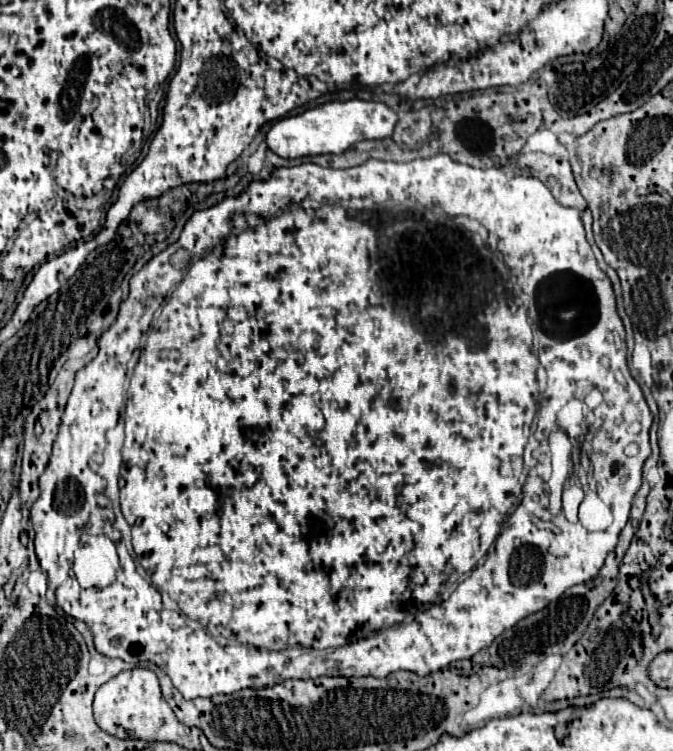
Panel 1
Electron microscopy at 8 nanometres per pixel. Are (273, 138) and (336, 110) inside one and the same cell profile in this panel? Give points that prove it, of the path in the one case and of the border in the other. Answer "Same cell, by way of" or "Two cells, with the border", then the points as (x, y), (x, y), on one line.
Same cell, by way of (278, 131), (322, 138)

